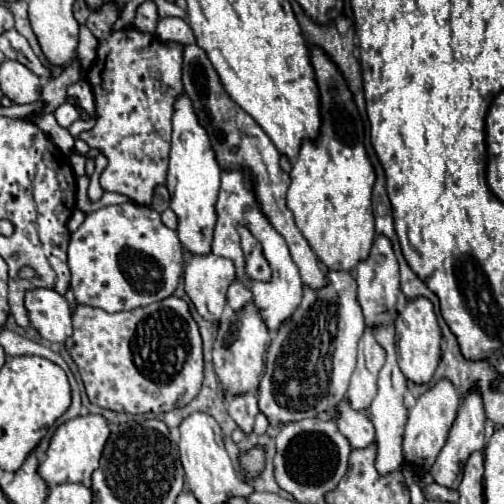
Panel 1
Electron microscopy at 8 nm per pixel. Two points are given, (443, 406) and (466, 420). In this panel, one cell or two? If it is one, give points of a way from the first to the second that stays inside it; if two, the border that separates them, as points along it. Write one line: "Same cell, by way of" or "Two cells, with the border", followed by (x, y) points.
Two cells, with the border (428, 470), (435, 463), (436, 456), (439, 455), (443, 445), (447, 442), (448, 432), (451, 430), (452, 424), (455, 422), (459, 412), (461, 396)

